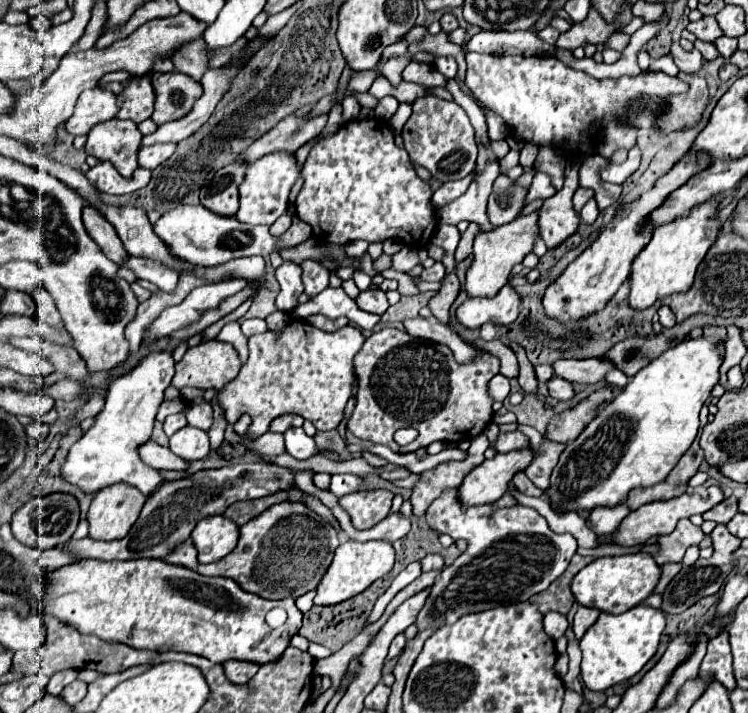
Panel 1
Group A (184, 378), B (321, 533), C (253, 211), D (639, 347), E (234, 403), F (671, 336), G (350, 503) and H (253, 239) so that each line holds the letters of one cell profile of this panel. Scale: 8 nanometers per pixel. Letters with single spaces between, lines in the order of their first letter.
A
B
C
D F
E
G
H

